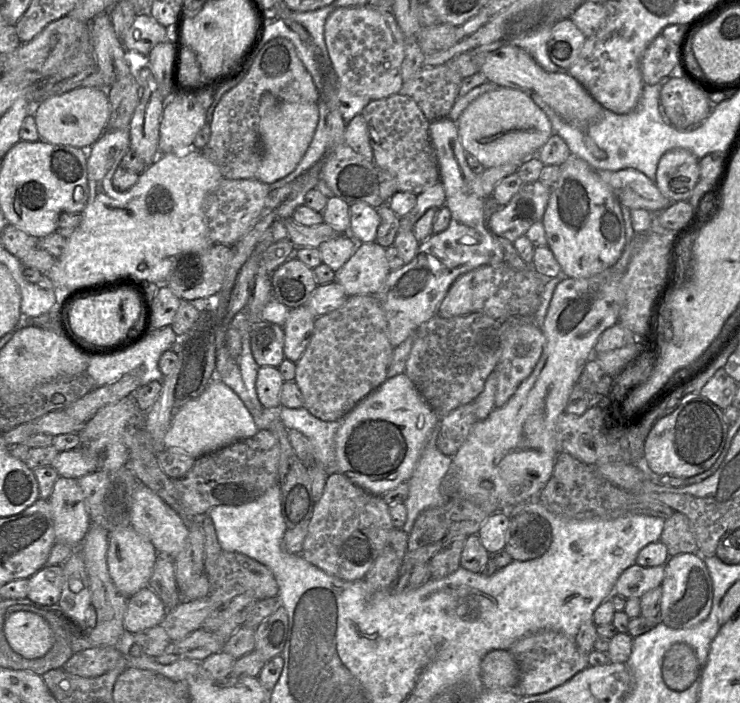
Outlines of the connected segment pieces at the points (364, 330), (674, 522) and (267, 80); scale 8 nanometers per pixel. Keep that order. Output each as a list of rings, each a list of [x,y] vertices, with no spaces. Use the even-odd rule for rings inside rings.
[[[375,295],[349,296],[340,308],[316,318],[311,340],[295,363],[294,382],[303,395],[303,407],[323,421],[340,421],[388,379],[387,370],[393,351],[394,347],[389,341],[386,316],[377,297]]]
[[[675,511],[665,519],[660,542],[666,546],[669,557],[683,553],[699,553],[689,519],[681,512]]]
[[[285,38],[268,41],[236,80],[238,83],[224,93],[216,106],[210,123],[209,141],[201,152],[220,169],[224,178],[256,179],[263,156],[259,136],[259,105],[262,94],[270,92],[288,103],[318,103],[320,93],[297,56],[294,45]]]

